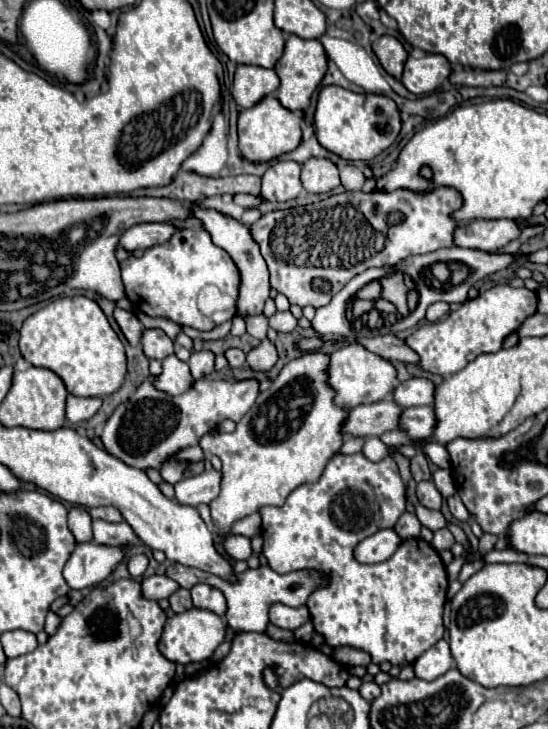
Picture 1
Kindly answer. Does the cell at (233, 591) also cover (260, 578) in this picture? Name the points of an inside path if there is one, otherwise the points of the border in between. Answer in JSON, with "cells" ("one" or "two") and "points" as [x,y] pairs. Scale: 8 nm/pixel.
{"cells":"one","points":[[253,595]]}

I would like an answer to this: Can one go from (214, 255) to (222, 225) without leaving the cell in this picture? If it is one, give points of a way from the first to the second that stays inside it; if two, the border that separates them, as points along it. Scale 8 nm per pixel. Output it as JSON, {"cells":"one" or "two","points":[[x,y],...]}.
{"cells":"two","points":[[204,227],[210,233],[212,242],[226,250],[234,264],[238,267],[240,285],[237,299],[237,316]]}

